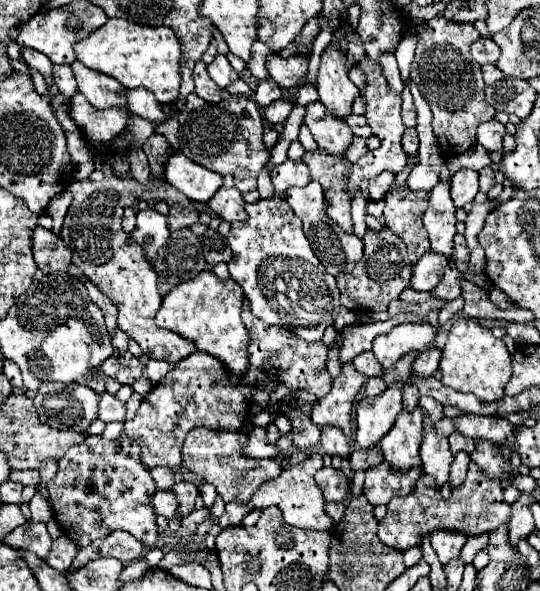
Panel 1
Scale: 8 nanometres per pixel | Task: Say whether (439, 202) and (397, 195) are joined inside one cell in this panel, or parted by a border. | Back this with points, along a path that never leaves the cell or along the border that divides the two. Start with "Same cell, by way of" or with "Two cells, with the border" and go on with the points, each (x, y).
Two cells, with the border (429, 192), (427, 210), (424, 212), (424, 215), (422, 216), (425, 231), (427, 231), (427, 239), (429, 239), (429, 251)

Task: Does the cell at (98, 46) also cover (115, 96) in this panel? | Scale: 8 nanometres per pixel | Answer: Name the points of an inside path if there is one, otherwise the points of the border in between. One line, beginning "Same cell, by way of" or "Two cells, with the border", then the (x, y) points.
Two cells, with the border (77, 59), (96, 72), (112, 76), (112, 78), (115, 78), (127, 89)

